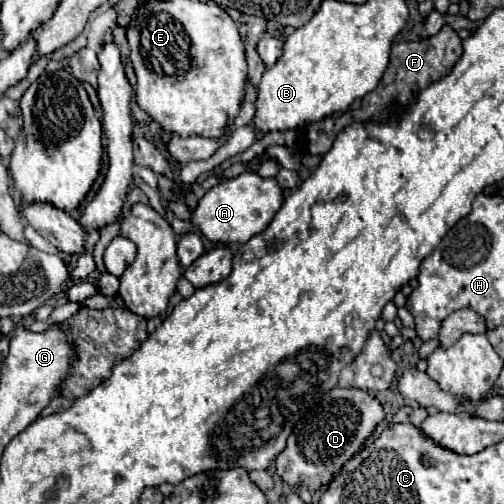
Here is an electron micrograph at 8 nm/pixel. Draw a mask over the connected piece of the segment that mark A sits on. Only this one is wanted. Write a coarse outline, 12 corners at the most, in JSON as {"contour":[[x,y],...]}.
{"contour":[[246,171],[212,187],[192,223],[246,243],[282,207],[276,177]]}

